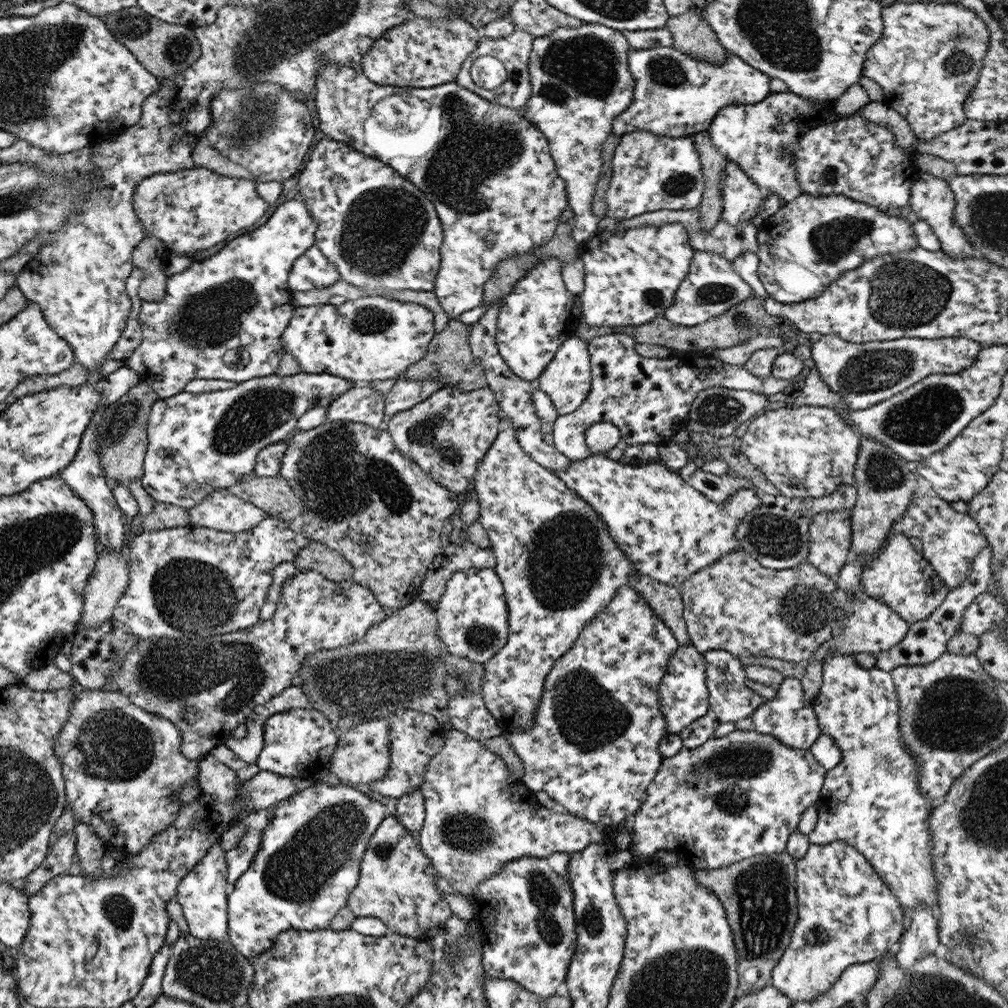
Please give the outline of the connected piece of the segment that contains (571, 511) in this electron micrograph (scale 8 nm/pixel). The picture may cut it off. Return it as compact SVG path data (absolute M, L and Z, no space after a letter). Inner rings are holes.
M502 414L500 415L499 428L498 437L490 446L490 450L484 455L482 462L478 465L478 469L476 469L475 480L472 482L470 494L480 504L480 524L485 528L491 542L491 551L495 554L495 566L493 569L499 580L502 581L509 612L507 642L484 664L484 678L482 678L482 698L485 707L492 713L492 718L498 721L500 734L506 734L506 731L510 733L514 729L528 729L532 725L534 713L536 713L538 703L540 703L540 695L542 695L542 691L544 690L544 679L546 679L546 675L548 675L550 669L554 666L554 663L563 654L566 654L567 650L570 650L570 647L578 638L584 625L588 621L592 621L600 611L606 608L606 605L610 603L618 588L626 585L630 586L629 577L636 571L636 568L633 562L630 562L630 558L626 558L626 554L620 550L620 546L614 542L614 538L610 536L606 524L594 512L594 508L583 498L580 498L573 490L570 490L565 482L562 482L562 479L558 478L552 470L540 466L533 458L530 458L529 454L526 454L525 450L522 450L522 447L515 440L515 433L513 432L514 424L508 418L504 418Z

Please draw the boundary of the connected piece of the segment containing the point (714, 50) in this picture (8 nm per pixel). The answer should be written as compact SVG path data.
M700 10L670 17L666 25L673 36L671 46L694 59L720 65L730 55Z

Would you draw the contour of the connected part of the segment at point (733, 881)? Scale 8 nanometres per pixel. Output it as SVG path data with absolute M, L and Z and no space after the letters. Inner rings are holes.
M785 851L760 854L723 869L694 869L700 885L714 891L722 901L738 949L738 994L762 989L771 982L772 970L790 944L798 921L795 859Z

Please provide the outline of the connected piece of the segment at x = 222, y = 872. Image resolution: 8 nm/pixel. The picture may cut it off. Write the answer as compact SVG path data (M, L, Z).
M215 843L210 851L207 851L207 854L194 864L194 868L178 882L175 898L183 908L183 916L192 935L196 938L228 941L227 898L229 886L228 878L226 878L228 864L225 858L227 852L222 850L219 845Z

